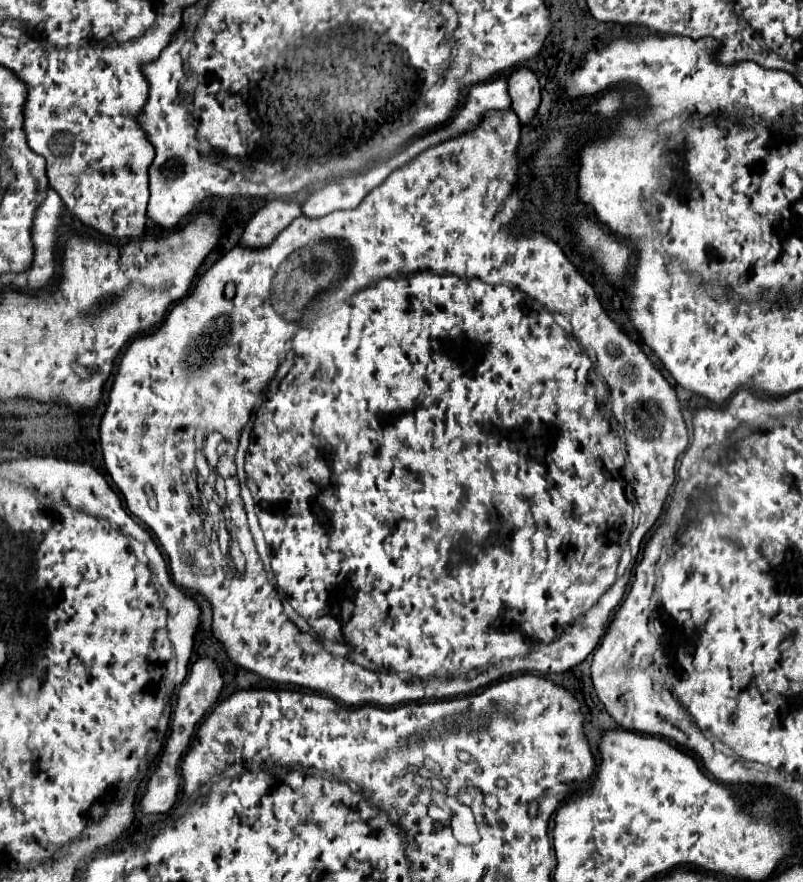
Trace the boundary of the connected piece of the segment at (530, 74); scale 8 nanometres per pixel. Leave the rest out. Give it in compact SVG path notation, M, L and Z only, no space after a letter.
M518 67L508 77L508 93L512 97L512 109L520 117L520 123L528 123L540 105L540 83L532 69Z

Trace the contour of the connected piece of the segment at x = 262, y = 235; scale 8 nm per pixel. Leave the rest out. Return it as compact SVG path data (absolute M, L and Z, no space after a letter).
M270 199L262 209L254 213L250 223L246 225L242 233L242 241L246 247L264 247L270 245L270 241L302 215L302 207L296 201L288 199Z

